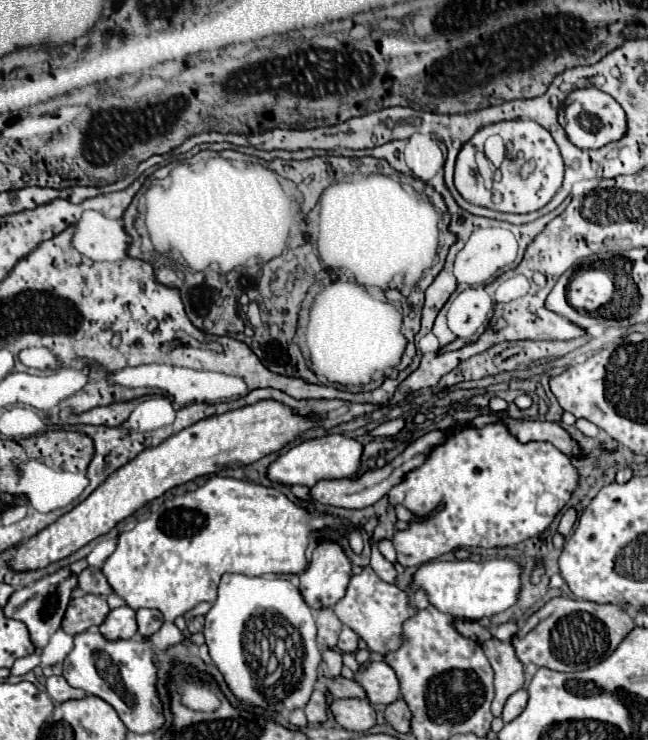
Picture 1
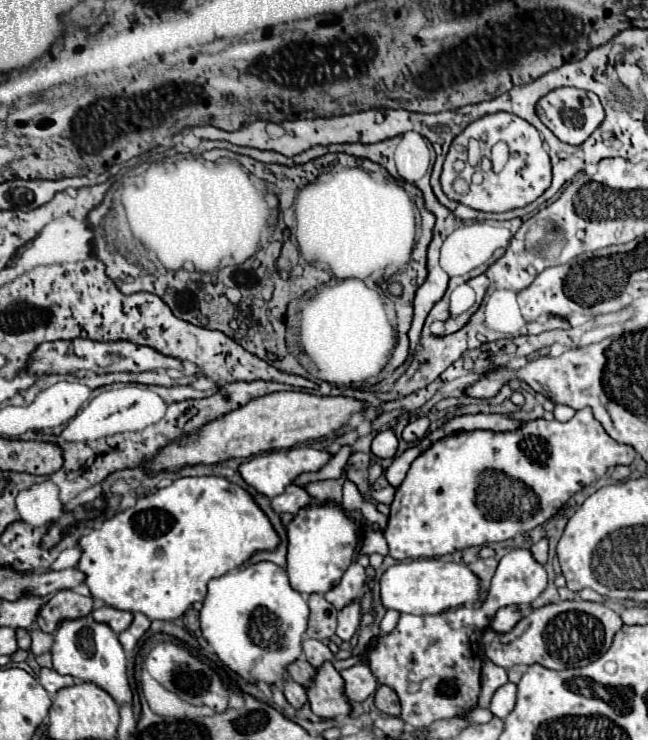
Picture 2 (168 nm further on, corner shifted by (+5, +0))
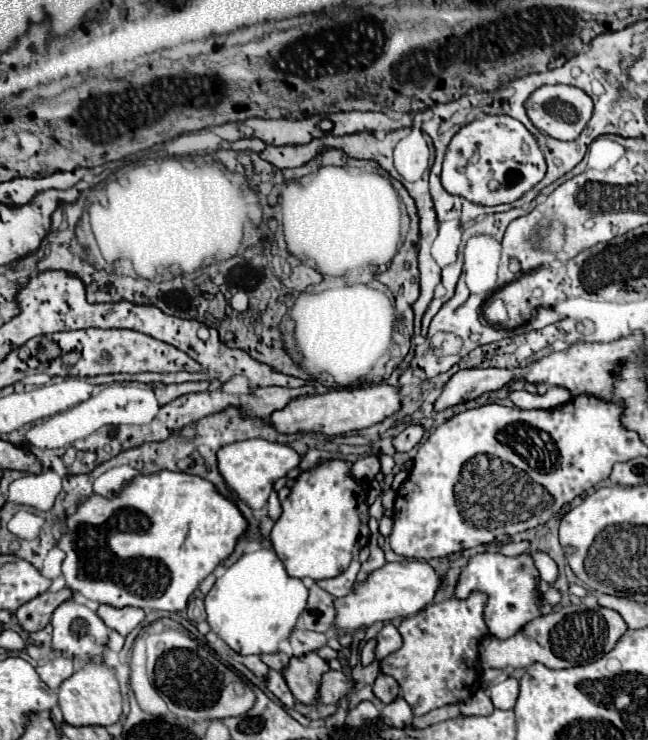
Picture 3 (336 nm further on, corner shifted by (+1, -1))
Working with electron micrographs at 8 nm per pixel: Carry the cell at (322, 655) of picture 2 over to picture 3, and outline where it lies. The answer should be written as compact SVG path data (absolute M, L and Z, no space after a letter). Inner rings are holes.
M294 630L290 636L290 644L294 650L294 656L302 656L308 652L316 652L318 648L326 646L326 634L320 632L310 632L310 630Z

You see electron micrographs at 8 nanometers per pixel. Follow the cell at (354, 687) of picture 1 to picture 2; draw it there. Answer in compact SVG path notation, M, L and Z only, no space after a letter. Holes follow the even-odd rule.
M298 657L294 663L290 663L286 667L288 675L292 681L300 683L300 685L310 685L310 677L314 677L314 667L306 661L306 657Z

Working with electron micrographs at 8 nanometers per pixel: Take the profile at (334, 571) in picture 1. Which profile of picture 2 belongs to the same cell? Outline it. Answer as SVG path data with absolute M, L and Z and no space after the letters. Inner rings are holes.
M312 503L302 507L294 519L286 525L288 553L286 571L290 585L300 593L326 593L342 579L342 573L354 559L356 545L360 541L360 525L348 517L340 503Z

